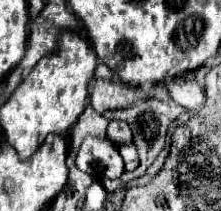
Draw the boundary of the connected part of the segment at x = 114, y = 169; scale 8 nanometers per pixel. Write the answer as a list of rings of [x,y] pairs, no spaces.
[[[87,137],[81,143],[75,165],[95,181],[117,179],[125,171],[119,149],[109,141],[109,137]]]

